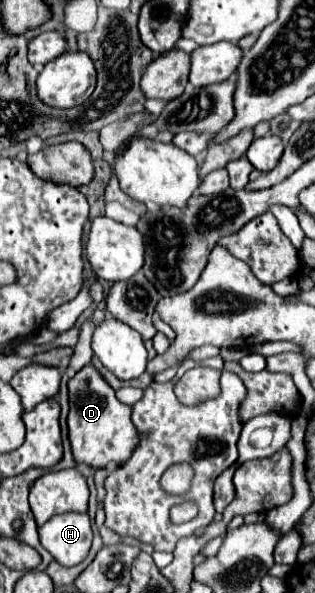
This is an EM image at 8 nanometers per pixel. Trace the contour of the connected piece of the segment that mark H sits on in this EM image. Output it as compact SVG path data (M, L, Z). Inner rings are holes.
M57 514L39 528L39 540L51 556L63 566L75 566L89 554L93 532L87 514Z

